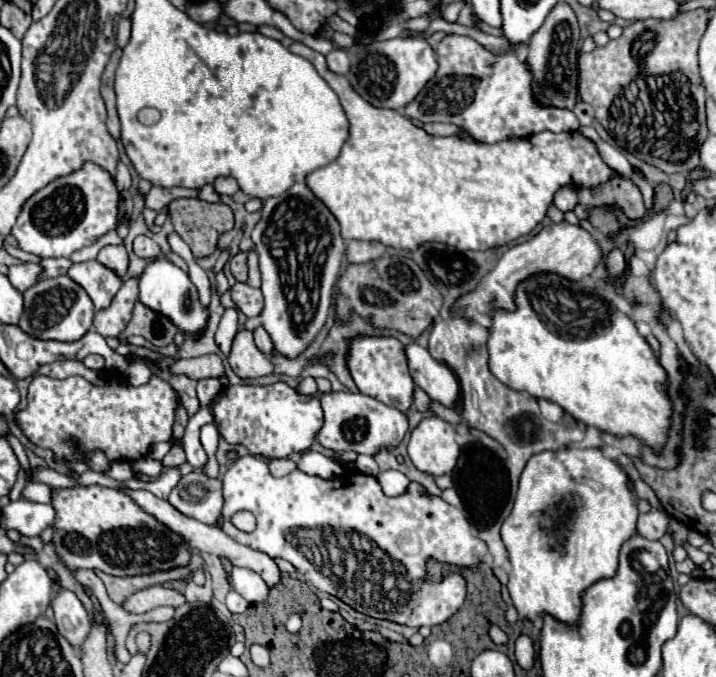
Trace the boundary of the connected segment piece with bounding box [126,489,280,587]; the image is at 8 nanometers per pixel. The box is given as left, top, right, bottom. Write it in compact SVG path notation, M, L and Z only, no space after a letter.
M138 489L138 491L126 491L144 511L148 511L150 515L154 515L158 521L162 521L166 527L170 527L172 531L176 531L178 535L182 535L184 537L184 541L188 543L188 545L192 545L194 549L198 549L198 551L202 551L202 553L212 553L212 555L218 555L218 557L224 557L224 559L228 559L234 567L246 567L246 569L252 569L252 571L256 571L270 587L274 587L278 581L280 581L280 571L278 571L278 567L276 567L276 563L266 555L266 553L262 553L262 551L254 551L254 549L250 549L250 547L244 547L244 545L240 545L240 543L236 543L234 539L230 539L220 527L212 527L212 525L204 525L204 523L200 523L200 521L196 521L196 519L192 519L192 517L186 517L186 515L182 515L180 511L176 511L176 507L172 507L166 499L158 499L156 495L152 495L150 491L142 491L142 489Z

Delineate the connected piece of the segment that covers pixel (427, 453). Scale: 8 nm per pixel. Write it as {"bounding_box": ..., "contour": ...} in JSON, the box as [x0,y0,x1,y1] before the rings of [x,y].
{"bounding_box":[408,415,460,477],"contour":[[[436,415],[424,417],[412,431],[408,455],[420,471],[432,477],[452,473],[460,455],[454,425]]]}

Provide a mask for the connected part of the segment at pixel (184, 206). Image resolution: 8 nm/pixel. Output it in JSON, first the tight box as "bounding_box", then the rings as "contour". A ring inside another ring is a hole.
{"bounding_box":[168,199,234,257],"contour":[[[174,199],[168,205],[174,231],[190,245],[194,257],[210,257],[224,231],[234,227],[232,209],[224,203]]]}

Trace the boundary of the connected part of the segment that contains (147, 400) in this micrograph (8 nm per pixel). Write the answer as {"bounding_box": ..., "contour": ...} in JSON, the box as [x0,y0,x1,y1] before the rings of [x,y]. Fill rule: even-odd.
{"bounding_box":[16,371,180,463],"contour":[[[104,371],[104,381],[104,385],[92,385],[84,377],[60,381],[34,375],[28,387],[28,405],[16,415],[20,429],[34,445],[54,451],[58,463],[86,463],[84,453],[96,449],[104,451],[110,461],[138,461],[150,453],[154,443],[170,439],[180,397],[168,381],[154,373],[148,383],[134,387],[114,371]]]}

